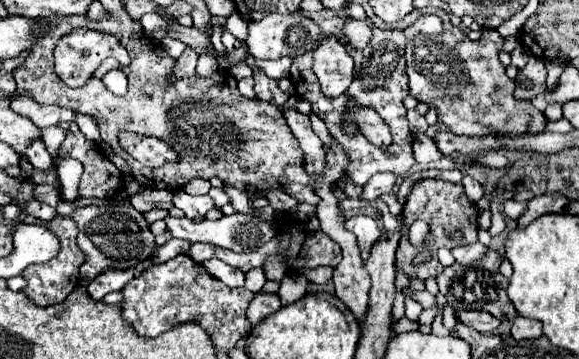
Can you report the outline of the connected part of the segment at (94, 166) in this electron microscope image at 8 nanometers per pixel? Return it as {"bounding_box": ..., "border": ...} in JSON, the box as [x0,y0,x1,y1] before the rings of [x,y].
{"bounding_box":[59,123,121,199],"border":[[[71,123],[67,129],[67,137],[61,143],[59,157],[73,157],[83,163],[85,171],[79,183],[79,199],[87,197],[107,197],[109,191],[121,187],[121,173],[115,165],[105,157],[97,143],[87,141],[79,131],[77,123]]]}

